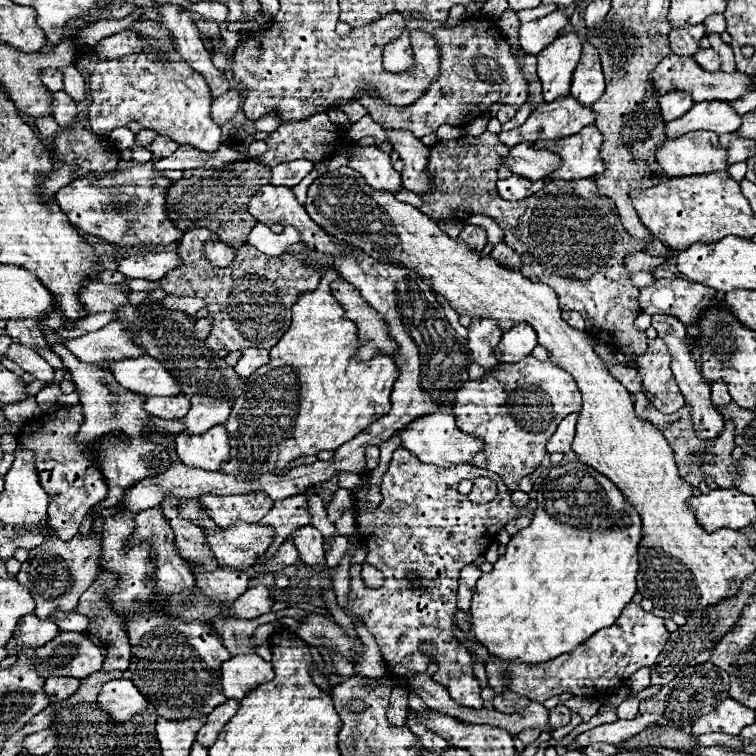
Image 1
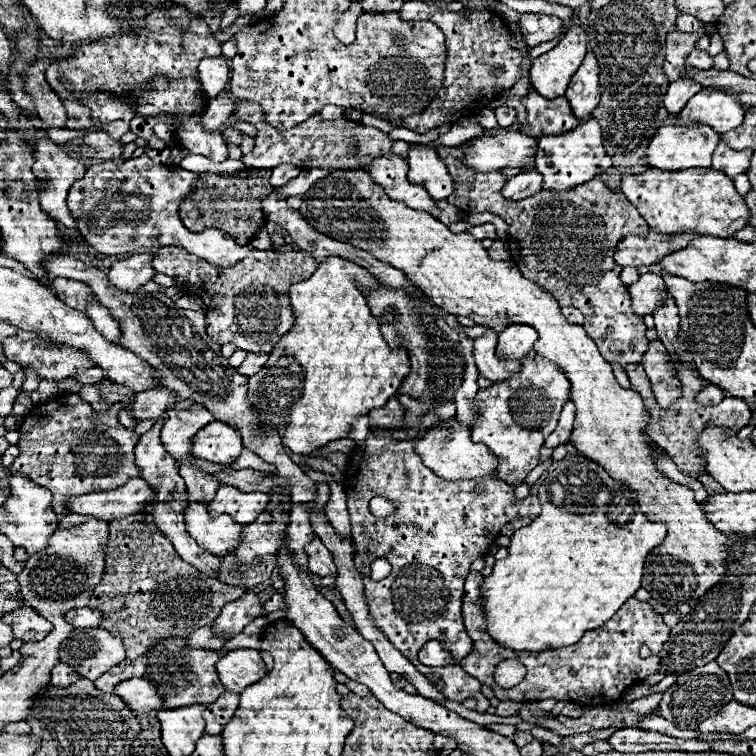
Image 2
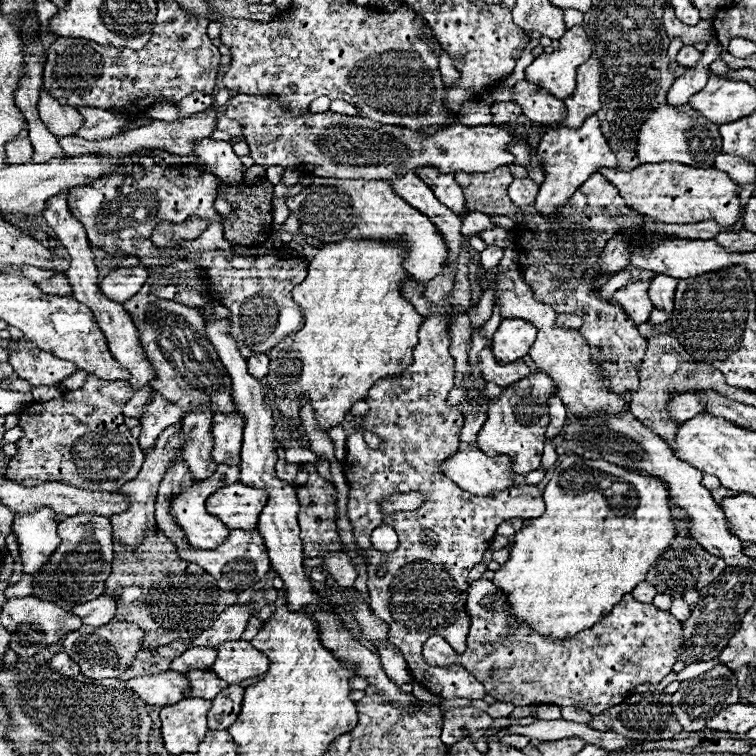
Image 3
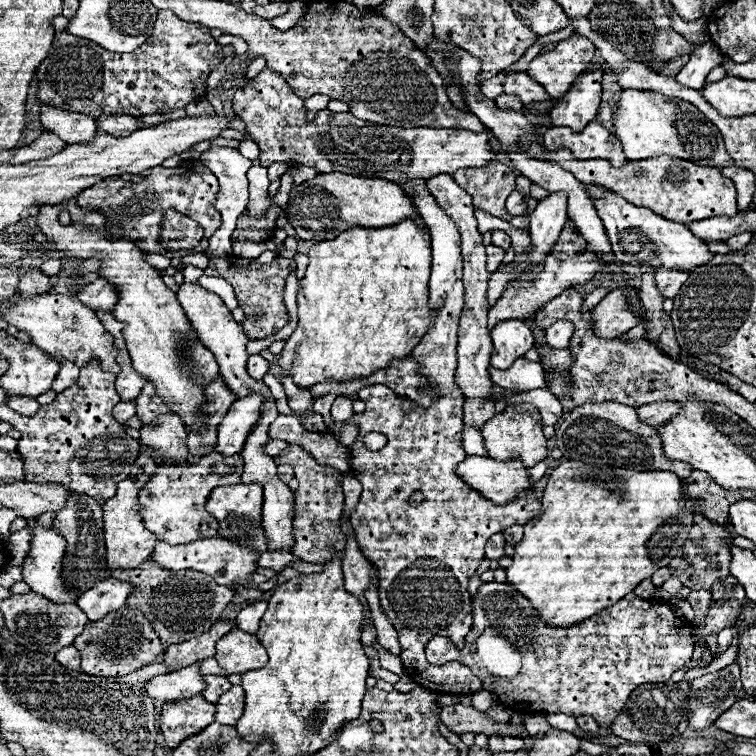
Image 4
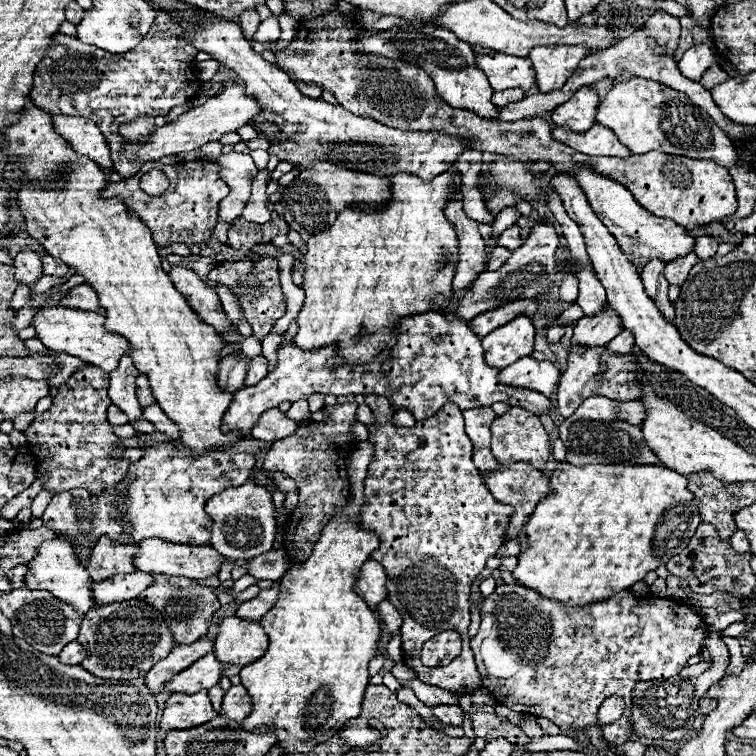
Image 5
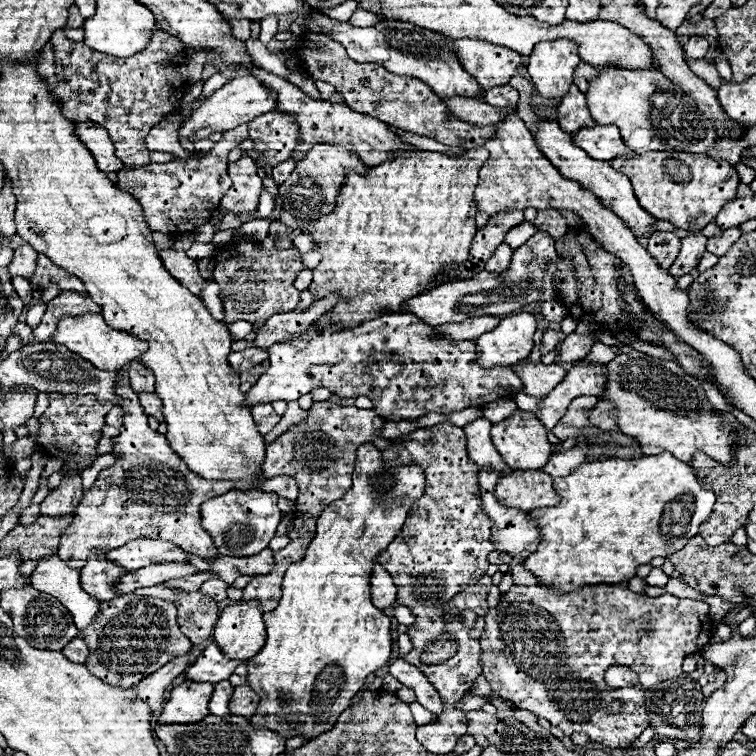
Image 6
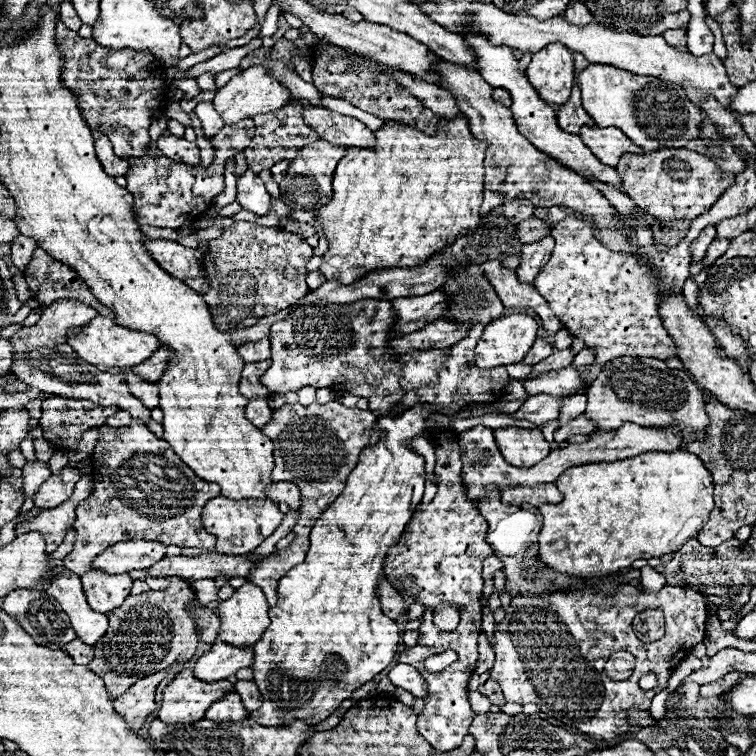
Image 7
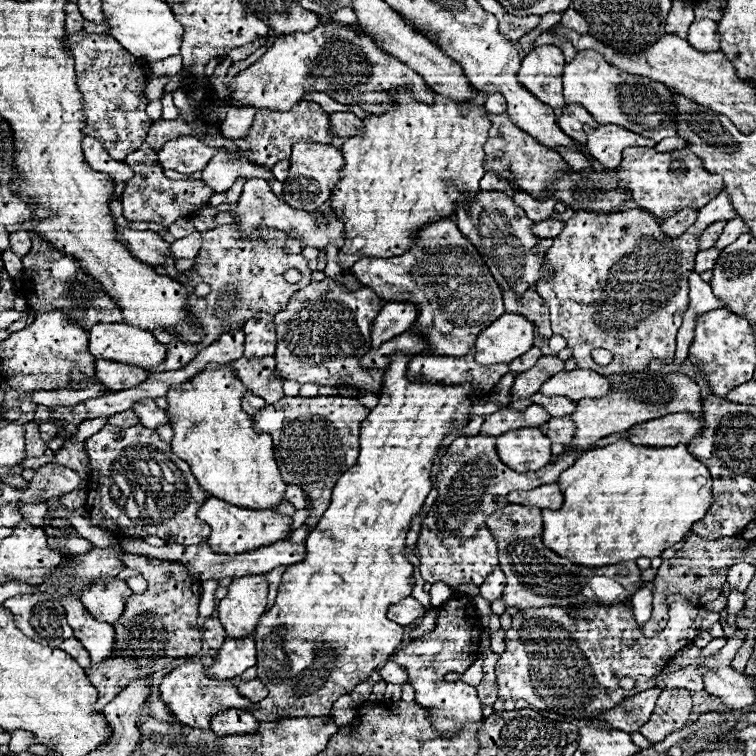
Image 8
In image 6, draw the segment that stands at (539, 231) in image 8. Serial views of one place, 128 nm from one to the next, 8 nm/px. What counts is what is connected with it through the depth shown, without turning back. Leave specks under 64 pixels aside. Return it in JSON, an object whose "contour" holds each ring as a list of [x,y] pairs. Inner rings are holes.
{"contour":[[[524,222],[524,224],[518,224],[516,228],[512,228],[512,230],[506,234],[504,242],[506,242],[510,248],[516,250],[516,248],[520,248],[522,244],[526,244],[528,238],[534,236],[534,232],[538,232],[538,228],[532,226],[530,222]]]}

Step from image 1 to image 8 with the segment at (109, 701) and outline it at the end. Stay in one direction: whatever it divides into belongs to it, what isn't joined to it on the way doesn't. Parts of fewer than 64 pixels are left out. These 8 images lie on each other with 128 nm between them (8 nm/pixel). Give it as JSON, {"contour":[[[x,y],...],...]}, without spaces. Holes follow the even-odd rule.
{"contour":[[[226,638],[214,662],[206,668],[208,678],[230,680],[240,676],[244,670],[256,666],[254,638]]]}

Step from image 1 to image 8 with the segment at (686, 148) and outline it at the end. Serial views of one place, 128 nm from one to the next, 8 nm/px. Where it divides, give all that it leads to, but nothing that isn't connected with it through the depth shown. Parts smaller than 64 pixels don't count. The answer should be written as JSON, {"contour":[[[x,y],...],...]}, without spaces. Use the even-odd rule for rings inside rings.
{"contour":[[[582,50],[578,56],[564,66],[564,98],[568,104],[576,102],[584,106],[598,124],[620,124],[630,132],[654,140],[656,144],[664,138],[676,136],[676,104],[672,90],[666,84],[652,82],[648,78],[632,76],[620,68],[608,64],[598,52]]]}

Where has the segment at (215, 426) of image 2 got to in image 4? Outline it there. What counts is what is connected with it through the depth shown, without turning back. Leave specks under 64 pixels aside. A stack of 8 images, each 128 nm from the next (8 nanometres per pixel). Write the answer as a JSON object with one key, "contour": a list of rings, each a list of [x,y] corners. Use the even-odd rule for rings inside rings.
{"contour":[[[252,394],[246,398],[236,400],[226,416],[222,418],[218,426],[218,442],[216,442],[216,452],[224,456],[234,456],[240,454],[244,440],[248,436],[248,430],[256,424],[260,418],[260,406],[262,406],[262,396]]]}

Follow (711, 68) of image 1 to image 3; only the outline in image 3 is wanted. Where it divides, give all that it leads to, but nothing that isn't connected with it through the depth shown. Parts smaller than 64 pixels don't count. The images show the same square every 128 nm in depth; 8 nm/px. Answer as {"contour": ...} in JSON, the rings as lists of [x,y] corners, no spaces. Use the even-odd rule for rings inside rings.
{"contour":[[[682,46],[676,56],[676,60],[684,66],[694,66],[700,62],[700,58],[702,58],[702,52],[698,52],[694,46]]]}

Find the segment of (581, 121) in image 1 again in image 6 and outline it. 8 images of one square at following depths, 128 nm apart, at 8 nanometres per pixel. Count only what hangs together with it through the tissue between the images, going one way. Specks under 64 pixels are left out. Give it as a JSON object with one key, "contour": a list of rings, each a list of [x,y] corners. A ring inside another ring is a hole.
{"contour":[[[454,40],[454,50],[466,72],[470,72],[484,90],[508,84],[524,64],[522,54],[480,40]]]}

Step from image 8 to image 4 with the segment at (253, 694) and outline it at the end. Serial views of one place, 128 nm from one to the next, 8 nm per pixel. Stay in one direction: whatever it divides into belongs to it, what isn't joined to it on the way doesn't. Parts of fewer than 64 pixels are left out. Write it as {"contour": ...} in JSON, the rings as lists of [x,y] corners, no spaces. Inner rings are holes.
{"contour":[[[232,686],[216,702],[216,722],[224,726],[236,726],[244,710],[244,690],[242,686]]]}

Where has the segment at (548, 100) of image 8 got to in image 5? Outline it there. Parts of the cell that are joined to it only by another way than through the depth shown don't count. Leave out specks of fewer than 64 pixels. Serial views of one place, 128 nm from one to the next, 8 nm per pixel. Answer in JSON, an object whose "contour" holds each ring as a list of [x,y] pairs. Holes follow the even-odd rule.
{"contour":[[[568,44],[532,48],[528,58],[536,72],[538,90],[544,94],[560,90],[562,84],[578,68],[578,62],[588,54],[590,52],[586,46],[568,46]]]}

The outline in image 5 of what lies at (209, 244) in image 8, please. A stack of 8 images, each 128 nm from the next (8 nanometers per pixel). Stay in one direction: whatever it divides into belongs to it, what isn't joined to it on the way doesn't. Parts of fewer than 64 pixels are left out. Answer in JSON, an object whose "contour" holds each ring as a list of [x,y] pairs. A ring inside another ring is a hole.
{"contour":[[[266,258],[262,262],[250,262],[250,260],[248,262],[220,262],[214,270],[208,272],[208,278],[224,284],[236,294],[236,298],[240,300],[242,312],[252,326],[254,338],[262,340],[272,330],[276,320],[284,316],[286,304],[284,304],[284,296],[280,290],[276,258]],[[144,374],[136,380],[136,386],[138,386],[138,390],[136,390],[136,398],[138,398],[140,406],[146,408],[146,406],[154,404],[154,396],[152,396],[152,392],[150,392],[150,384],[148,384],[148,378],[146,378]]]}

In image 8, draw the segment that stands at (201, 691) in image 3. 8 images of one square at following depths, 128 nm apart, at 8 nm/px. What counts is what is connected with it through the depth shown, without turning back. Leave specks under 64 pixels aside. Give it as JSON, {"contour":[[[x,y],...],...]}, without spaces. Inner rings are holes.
{"contour":[[[238,708],[222,710],[214,714],[210,720],[210,728],[222,736],[230,732],[256,732],[256,726],[258,726],[256,718],[250,712],[238,710]]]}

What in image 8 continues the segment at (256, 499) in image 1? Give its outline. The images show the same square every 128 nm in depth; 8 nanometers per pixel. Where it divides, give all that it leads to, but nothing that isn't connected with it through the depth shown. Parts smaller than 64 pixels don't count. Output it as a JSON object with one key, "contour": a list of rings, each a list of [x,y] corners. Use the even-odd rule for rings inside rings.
{"contour":[[[210,496],[204,502],[198,516],[206,524],[210,524],[210,528],[212,528],[212,534],[208,538],[208,544],[212,546],[212,550],[218,554],[230,554],[230,556],[246,552],[246,550],[254,550],[260,546],[270,546],[270,544],[282,540],[282,536],[290,532],[290,522],[292,522],[290,516],[282,516],[272,510],[236,508],[234,504],[228,504],[220,498],[214,498],[214,496]]]}

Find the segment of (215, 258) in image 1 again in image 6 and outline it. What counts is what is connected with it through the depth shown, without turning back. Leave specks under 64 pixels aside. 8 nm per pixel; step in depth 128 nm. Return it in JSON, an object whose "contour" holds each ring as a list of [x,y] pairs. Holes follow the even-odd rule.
{"contour":[[[240,124],[234,130],[224,132],[224,138],[216,142],[214,150],[206,156],[194,156],[188,160],[174,160],[166,164],[148,164],[144,168],[122,168],[118,172],[116,186],[130,192],[138,202],[142,202],[146,224],[152,232],[162,232],[168,236],[178,236],[184,232],[196,232],[202,224],[210,222],[220,198],[230,188],[228,178],[228,152],[248,138],[248,124]]]}

